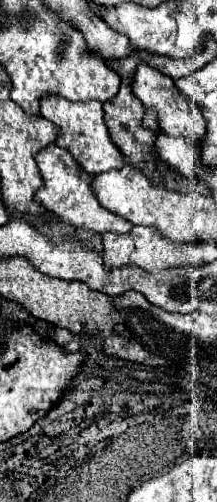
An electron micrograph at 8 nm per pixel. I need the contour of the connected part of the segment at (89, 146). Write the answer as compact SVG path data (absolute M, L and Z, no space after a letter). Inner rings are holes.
M44 95L40 99L40 115L60 127L56 145L68 149L74 155L74 159L82 165L84 171L96 175L96 173L124 167L124 155L110 139L108 127L104 123L104 109L102 109L100 101L72 103L72 101L66 101L64 97L58 97L58 95Z

